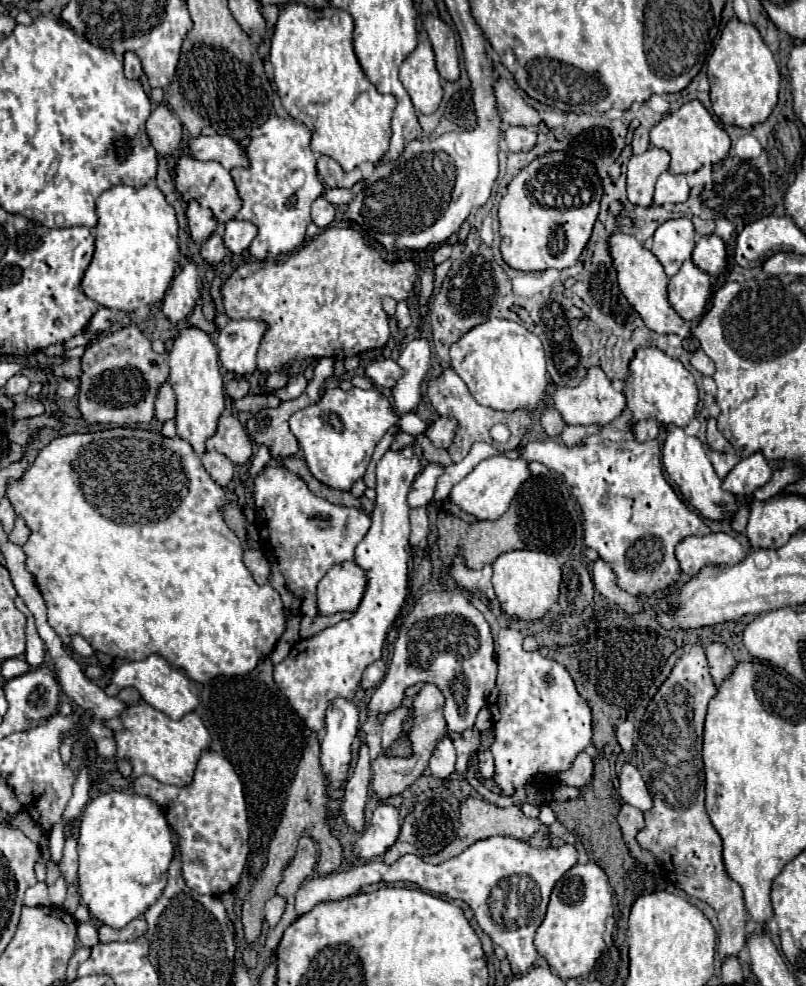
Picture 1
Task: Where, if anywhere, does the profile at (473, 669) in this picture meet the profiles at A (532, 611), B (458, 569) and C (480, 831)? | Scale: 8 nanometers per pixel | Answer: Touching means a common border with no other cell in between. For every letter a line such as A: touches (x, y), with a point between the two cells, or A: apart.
A: apart
B: touches (462, 589)
C: apart

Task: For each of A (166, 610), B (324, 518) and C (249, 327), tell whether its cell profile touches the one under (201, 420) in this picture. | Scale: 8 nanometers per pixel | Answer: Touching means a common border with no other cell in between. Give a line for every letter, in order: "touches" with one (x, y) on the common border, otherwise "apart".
A: touches (189, 444)
B: apart
C: touches (218, 353)

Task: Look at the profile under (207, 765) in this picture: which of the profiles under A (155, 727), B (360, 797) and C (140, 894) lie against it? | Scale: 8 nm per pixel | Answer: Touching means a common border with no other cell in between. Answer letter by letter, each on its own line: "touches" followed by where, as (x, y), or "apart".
A: touches (174, 784)
B: apart
C: touches (156, 803)

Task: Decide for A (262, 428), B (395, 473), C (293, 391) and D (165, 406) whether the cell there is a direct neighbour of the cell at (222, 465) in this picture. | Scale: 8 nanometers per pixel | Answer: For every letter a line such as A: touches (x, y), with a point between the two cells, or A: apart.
A: apart
B: apart
C: apart
D: apart

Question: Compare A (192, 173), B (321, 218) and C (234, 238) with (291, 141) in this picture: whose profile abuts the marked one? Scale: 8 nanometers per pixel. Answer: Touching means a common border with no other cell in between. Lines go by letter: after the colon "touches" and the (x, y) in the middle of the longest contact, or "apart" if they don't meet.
A: touches (237, 192)
B: touches (311, 205)
C: touches (253, 224)

